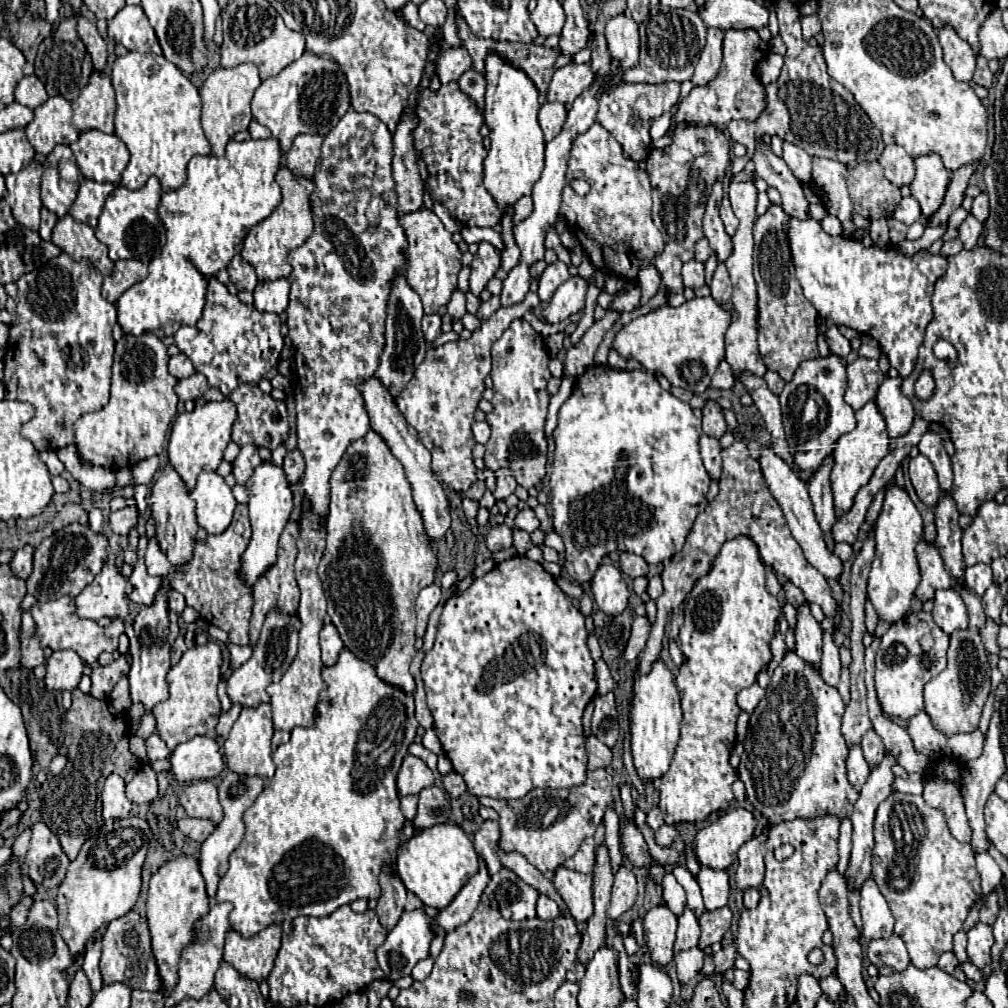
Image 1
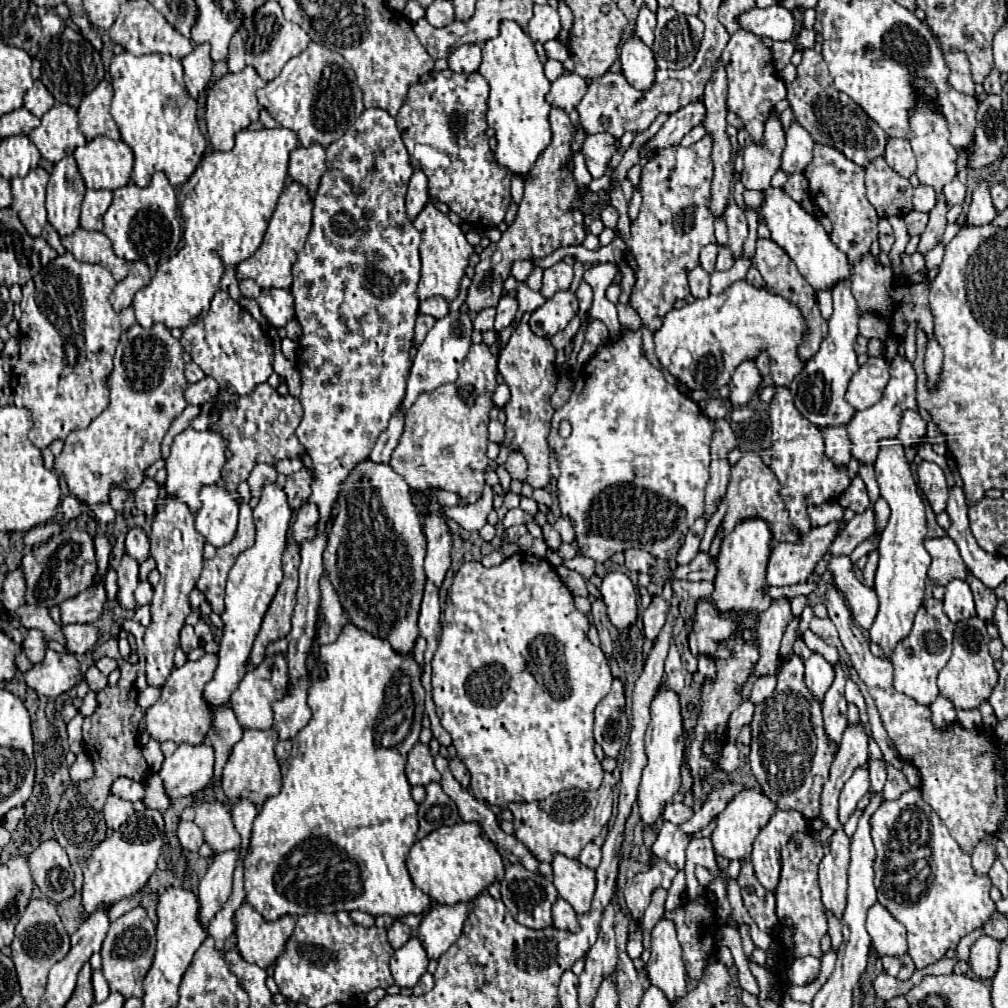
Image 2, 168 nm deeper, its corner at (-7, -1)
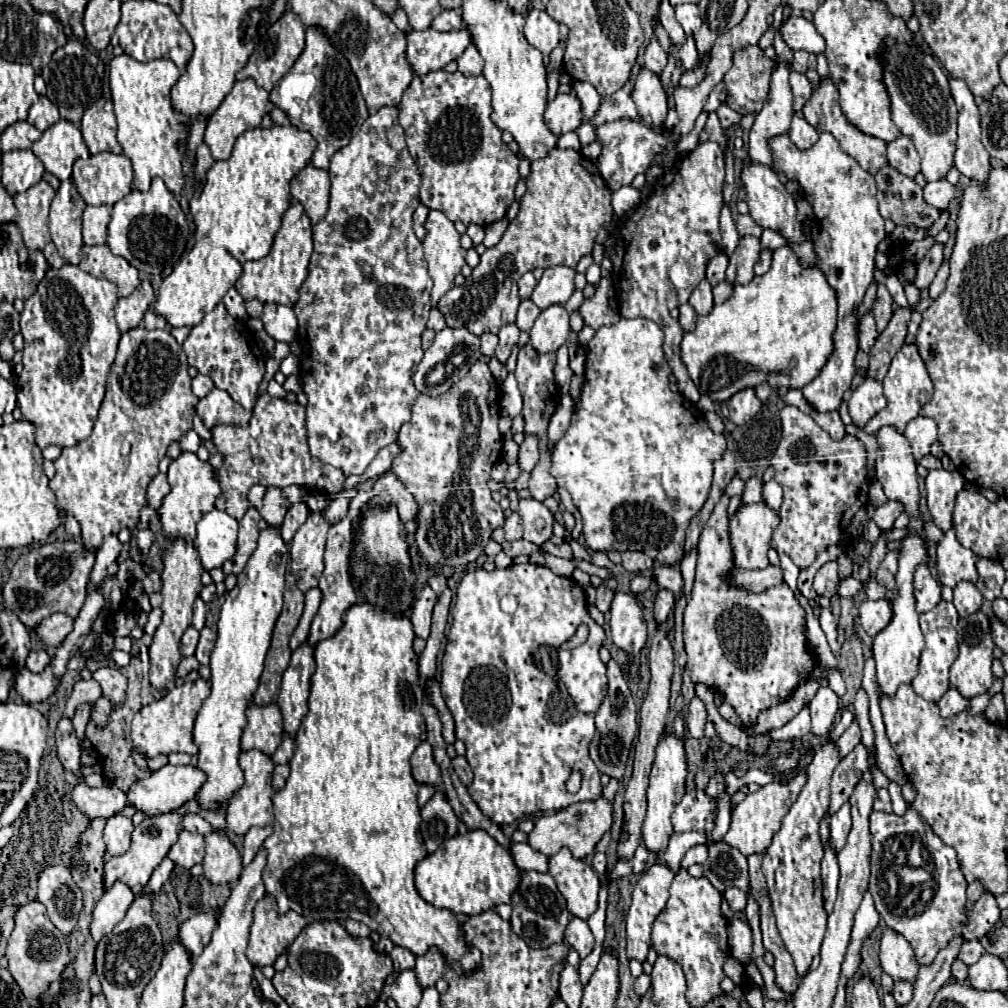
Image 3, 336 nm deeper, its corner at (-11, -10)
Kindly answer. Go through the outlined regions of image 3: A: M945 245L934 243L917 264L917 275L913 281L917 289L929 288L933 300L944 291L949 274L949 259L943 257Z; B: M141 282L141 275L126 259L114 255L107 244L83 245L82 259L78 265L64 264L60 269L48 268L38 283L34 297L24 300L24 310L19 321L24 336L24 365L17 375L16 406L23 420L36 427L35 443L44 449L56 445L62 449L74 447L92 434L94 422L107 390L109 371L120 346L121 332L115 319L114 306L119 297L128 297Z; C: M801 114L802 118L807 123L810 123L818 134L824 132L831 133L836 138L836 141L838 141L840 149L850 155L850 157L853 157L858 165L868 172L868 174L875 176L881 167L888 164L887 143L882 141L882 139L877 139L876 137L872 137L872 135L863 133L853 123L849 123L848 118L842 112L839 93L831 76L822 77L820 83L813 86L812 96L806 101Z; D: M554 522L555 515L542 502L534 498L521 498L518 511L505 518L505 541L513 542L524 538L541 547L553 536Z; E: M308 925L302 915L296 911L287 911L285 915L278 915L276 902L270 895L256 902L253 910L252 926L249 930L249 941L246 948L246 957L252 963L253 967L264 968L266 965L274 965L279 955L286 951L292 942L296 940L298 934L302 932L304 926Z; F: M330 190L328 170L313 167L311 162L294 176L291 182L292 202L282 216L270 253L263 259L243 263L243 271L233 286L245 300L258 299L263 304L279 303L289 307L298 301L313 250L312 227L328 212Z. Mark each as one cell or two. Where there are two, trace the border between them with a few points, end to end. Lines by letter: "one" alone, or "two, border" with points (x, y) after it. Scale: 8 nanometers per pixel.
A: two, border (943, 257), (934, 277), (928, 285), (929, 287)
B: two, border (77, 266), (95, 276), (106, 278), (113, 282), (116, 285), (116, 293), (119, 296)
C: one
D: two, border (516, 512), (519, 514), (523, 537)
E: one
F: two, border (292, 200), (296, 200), (303, 207), (312, 226)

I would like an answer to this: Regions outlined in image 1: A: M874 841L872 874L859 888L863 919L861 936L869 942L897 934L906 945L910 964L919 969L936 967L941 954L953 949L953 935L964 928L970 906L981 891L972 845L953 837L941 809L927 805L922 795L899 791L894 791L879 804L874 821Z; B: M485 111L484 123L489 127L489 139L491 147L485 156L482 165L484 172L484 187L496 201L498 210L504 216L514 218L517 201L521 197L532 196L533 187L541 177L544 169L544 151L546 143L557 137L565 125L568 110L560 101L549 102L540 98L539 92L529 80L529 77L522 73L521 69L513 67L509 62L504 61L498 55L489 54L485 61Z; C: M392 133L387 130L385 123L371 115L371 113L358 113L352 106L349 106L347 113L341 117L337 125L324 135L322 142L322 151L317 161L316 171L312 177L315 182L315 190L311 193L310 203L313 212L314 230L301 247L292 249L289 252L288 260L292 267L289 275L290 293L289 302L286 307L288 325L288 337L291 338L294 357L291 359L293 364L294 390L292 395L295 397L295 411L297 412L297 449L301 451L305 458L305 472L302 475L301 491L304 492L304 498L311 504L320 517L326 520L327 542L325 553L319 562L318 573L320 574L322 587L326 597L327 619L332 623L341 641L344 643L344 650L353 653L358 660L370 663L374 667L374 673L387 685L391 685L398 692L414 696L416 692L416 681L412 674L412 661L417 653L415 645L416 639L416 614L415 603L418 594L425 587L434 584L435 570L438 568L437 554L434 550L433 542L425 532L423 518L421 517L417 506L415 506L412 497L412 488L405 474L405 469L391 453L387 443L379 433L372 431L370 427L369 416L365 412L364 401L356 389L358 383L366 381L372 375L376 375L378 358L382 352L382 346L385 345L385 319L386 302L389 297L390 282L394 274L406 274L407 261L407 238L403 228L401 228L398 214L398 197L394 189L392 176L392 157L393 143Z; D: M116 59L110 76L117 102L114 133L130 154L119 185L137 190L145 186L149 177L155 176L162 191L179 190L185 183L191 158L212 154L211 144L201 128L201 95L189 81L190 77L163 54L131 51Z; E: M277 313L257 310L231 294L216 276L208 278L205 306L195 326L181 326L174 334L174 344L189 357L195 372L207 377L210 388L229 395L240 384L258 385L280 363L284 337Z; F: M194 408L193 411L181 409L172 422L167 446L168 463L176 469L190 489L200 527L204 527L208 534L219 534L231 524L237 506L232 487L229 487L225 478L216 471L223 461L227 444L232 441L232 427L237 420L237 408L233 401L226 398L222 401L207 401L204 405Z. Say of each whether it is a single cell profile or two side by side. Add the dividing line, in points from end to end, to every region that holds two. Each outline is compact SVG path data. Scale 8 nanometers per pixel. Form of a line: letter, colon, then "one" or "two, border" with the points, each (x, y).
A: two, border (872, 874), (894, 918), (894, 933)
B: two, border (541, 100), (537, 119), (546, 142)
C: two, border (370, 430), (346, 447), (344, 455), (330, 474), (329, 503), (325, 518)
D: one
E: one
F: two, border (215, 470), (203, 470), (196, 477), (191, 490)

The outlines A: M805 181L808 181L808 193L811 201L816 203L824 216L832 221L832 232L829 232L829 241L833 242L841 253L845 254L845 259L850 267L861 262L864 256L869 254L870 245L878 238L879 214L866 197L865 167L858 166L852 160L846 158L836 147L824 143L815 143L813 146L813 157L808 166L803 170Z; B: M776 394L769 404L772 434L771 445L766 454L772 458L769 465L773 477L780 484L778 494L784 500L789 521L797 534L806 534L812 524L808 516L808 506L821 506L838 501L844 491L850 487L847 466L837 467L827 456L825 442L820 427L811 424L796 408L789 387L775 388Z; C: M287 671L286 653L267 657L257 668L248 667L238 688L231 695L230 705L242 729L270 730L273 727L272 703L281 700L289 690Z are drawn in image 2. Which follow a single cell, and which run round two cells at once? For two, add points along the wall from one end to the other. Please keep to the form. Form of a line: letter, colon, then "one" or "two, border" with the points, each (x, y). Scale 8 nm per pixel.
A: one
B: one
C: one

